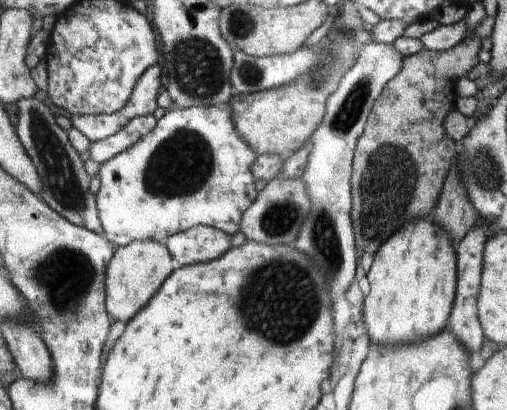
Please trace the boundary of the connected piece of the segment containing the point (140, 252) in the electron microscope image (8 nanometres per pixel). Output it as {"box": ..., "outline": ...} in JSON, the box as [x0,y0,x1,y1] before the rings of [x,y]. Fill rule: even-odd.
{"box":[105,240,180,323],"outline":[[[135,240],[124,246],[114,248],[113,257],[107,267],[105,278],[105,303],[108,315],[127,323],[149,303],[149,299],[157,293],[157,290],[165,279],[179,268],[180,265],[167,249],[165,242]]]}

